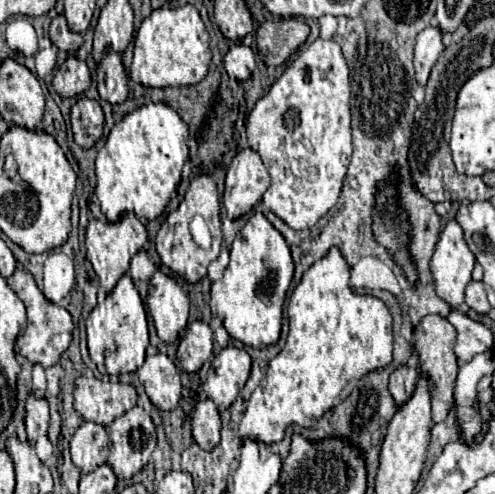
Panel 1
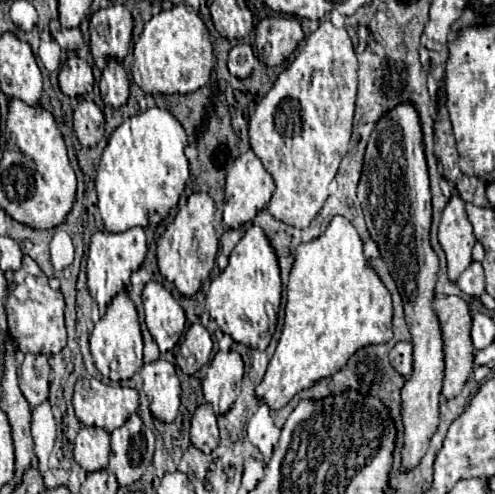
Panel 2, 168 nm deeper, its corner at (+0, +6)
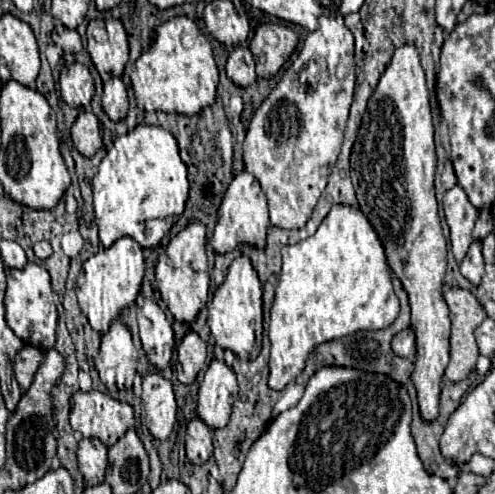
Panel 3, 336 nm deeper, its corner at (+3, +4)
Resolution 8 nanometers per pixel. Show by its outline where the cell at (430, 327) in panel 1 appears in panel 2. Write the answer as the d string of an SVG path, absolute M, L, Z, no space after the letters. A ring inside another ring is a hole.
M444 296L444 298L436 298L432 302L434 314L440 322L440 330L442 330L442 340L444 340L444 362L446 362L446 370L444 370L444 386L442 386L442 396L454 398L462 392L470 372L474 370L474 348L470 342L470 308L468 304L458 298L458 296Z

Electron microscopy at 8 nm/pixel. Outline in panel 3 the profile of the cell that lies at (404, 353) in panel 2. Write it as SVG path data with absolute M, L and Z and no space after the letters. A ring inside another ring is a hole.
M407 328L405 332L399 332L397 336L393 336L393 352L399 356L409 356L415 358L415 332L411 328Z

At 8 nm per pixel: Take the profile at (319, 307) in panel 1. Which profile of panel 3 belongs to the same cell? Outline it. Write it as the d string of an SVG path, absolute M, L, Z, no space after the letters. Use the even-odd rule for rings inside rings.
M335 204L313 236L299 244L285 246L281 250L281 256L283 270L279 276L279 286L275 290L275 300L269 318L269 340L271 340L269 386L273 390L283 390L291 380L299 376L299 372L305 368L307 356L315 350L317 344L335 340L355 330L387 328L395 322L399 314L399 298L393 290L391 268L385 260L385 248L375 228L369 224L367 216L357 206Z

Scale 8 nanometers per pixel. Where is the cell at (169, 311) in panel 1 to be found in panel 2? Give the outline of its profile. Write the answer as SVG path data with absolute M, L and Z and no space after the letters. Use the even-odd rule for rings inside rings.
M150 280L142 292L144 322L160 352L174 348L184 332L184 310L174 294L160 282Z

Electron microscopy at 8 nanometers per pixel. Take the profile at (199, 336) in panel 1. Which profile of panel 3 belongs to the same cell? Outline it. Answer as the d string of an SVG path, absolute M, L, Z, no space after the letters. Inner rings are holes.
M189 332L181 346L177 348L177 378L179 382L183 384L191 384L199 370L205 366L205 360L207 360L207 346L205 342L195 334L195 332Z

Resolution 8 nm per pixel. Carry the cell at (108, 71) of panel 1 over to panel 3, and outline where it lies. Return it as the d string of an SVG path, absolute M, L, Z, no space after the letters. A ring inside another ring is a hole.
M111 78L105 88L103 88L103 96L101 96L101 104L103 110L107 112L107 116L113 122L119 122L127 116L129 110L129 100L127 100L127 88L121 82L121 78Z

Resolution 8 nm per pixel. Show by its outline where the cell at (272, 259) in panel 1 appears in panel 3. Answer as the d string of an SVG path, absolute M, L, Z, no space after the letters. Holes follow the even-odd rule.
M239 256L229 266L225 282L215 292L211 306L209 306L207 322L211 328L211 336L215 338L215 344L225 350L235 352L235 356L241 360L255 360L261 350L261 332L263 332L261 296L263 296L263 286L255 268L251 266L247 256ZM253 348L255 348L255 354L251 354Z

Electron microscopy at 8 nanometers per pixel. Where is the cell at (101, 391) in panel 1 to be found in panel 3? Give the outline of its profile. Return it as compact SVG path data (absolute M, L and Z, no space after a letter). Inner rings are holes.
M99 390L77 392L71 398L71 428L83 438L99 438L113 446L133 426L133 408Z

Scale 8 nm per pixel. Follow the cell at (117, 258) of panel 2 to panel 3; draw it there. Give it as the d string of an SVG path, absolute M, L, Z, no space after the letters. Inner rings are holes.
M133 238L117 240L111 248L93 254L83 264L83 272L77 280L77 300L83 316L89 320L95 332L105 334L113 324L113 320L117 320L121 312L135 302L141 290L143 274L145 274L143 250Z

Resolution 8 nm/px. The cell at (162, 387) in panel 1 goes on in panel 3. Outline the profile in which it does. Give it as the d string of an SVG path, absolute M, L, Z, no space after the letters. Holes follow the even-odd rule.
M159 372L143 376L143 408L145 426L157 440L167 440L175 426L175 396L173 386Z

